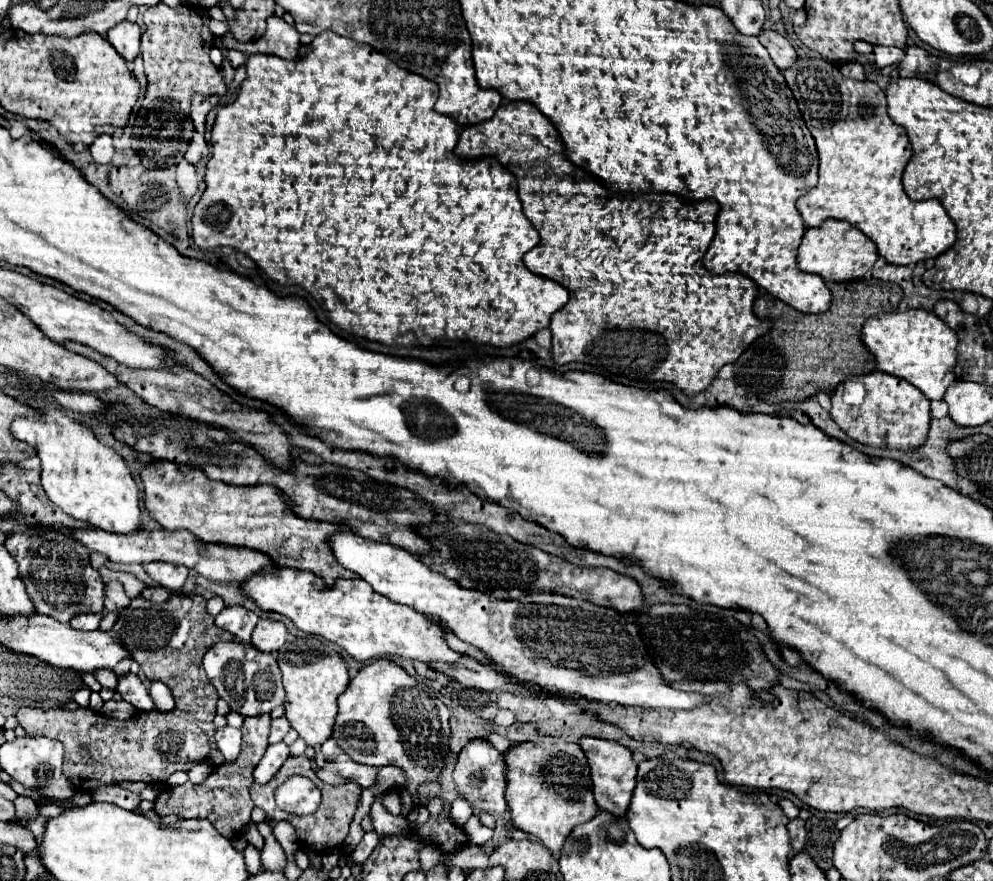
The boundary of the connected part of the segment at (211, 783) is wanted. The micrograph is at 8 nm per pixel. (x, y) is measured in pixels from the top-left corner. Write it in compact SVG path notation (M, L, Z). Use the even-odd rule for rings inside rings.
M270 714L244 718L242 728L244 742L238 760L214 768L214 772L206 778L204 784L192 786L190 782L186 782L182 786L174 786L168 792L162 792L156 800L154 810L158 814L176 814L180 818L208 818L222 836L232 840L232 836L240 834L242 828L250 822L250 812L254 808L254 802L250 798L250 786L254 782L252 772L268 748L268 732L270 732Z

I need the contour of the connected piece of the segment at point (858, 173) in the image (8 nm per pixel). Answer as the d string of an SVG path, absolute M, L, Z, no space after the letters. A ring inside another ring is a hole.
M802 56L792 68L780 70L794 98L798 100L798 108L802 110L804 122L812 132L818 148L820 160L820 178L814 190L802 196L796 202L796 208L808 228L818 228L826 222L826 218L844 220L860 228L872 242L878 244L878 254L896 266L916 264L928 258L936 258L946 252L956 242L956 228L950 216L946 214L940 200L914 202L906 196L902 188L902 170L910 160L910 140L906 130L896 124L886 112L886 94L878 88L878 84L864 80L850 80L840 74L840 70L824 58Z

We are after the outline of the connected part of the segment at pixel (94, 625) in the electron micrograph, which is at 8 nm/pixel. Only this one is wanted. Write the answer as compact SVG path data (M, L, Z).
M94 612L78 614L78 616L74 616L74 618L70 620L70 626L76 628L76 630L84 630L84 632L86 632L86 630L98 630L102 618L104 618L102 612L98 612L98 614L94 614Z

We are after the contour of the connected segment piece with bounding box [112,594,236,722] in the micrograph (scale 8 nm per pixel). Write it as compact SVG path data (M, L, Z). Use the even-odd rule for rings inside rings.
M174 594L164 604L152 604L138 596L126 610L120 612L112 634L122 640L148 680L164 682L170 688L178 710L190 712L196 720L212 722L216 716L218 694L202 670L202 656L210 650L210 646L236 638L222 628L218 630L214 618L204 610L206 600L198 594Z

